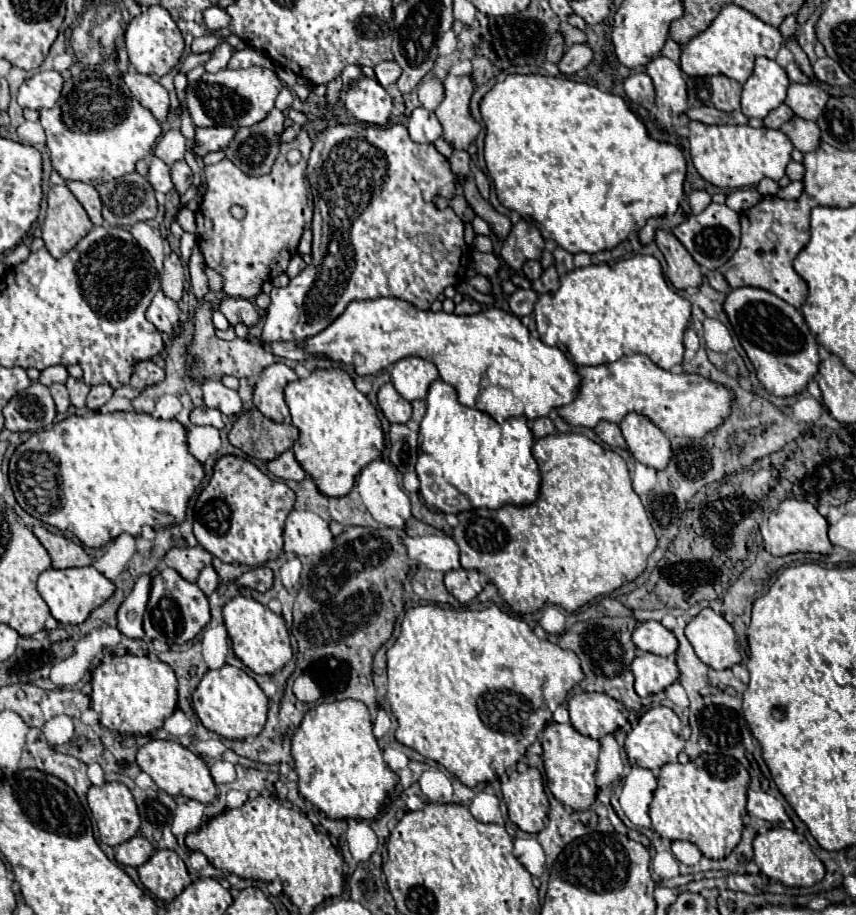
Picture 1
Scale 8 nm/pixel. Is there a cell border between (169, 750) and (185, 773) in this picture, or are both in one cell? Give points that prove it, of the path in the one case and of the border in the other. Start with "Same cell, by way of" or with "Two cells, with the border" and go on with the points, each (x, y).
Same cell, by way of (178, 773)

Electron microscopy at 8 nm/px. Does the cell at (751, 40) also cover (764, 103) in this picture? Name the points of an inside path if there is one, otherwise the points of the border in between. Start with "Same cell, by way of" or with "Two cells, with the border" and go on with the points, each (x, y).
Two cells, with the border (743, 84), (750, 78), (755, 60), (759, 56), (774, 60)

